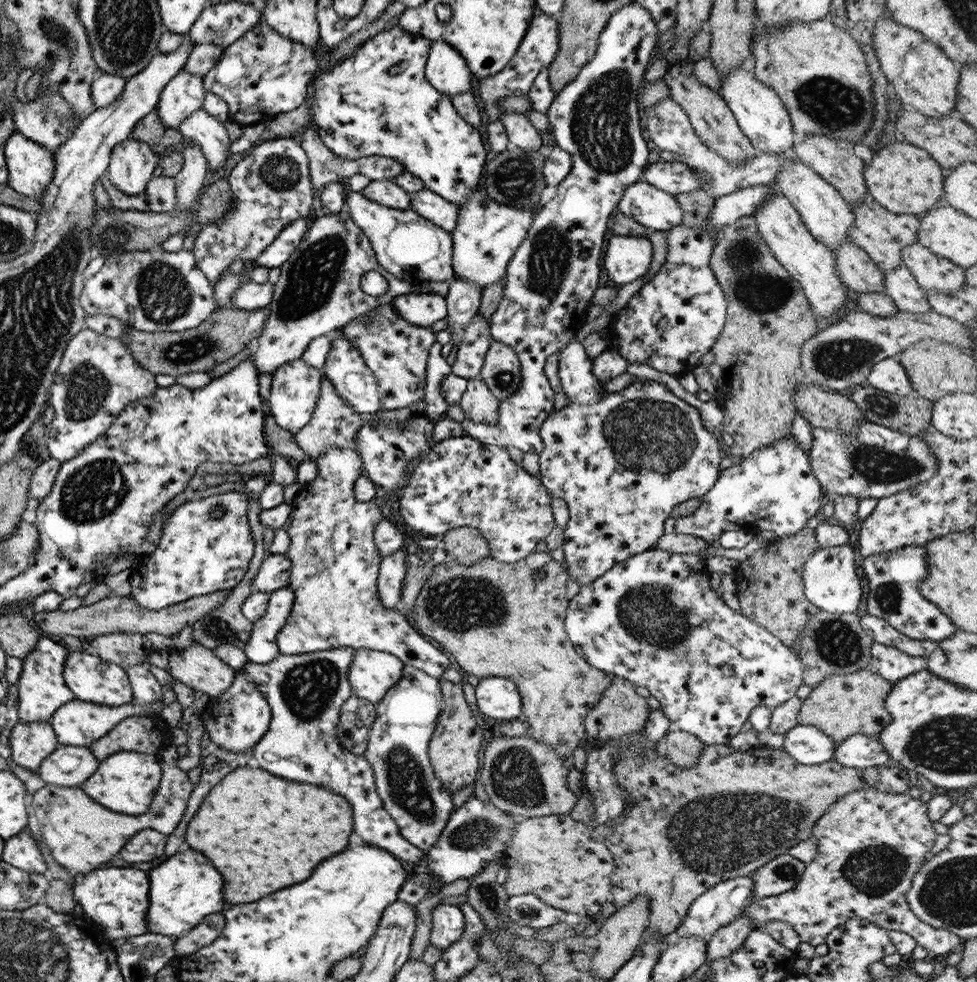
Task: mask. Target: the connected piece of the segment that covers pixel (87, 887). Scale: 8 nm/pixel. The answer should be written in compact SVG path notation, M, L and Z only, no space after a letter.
M106 868L78 876L72 894L85 915L93 923L101 925L105 929L104 934L112 941L148 933L149 889L148 874L138 868Z

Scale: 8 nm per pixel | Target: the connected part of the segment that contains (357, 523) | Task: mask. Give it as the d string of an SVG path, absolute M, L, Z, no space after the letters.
M330 445L326 447L326 451L316 459L318 464L318 475L314 477L314 480L305 485L300 485L297 496L294 501L290 503L293 507L291 513L291 519L289 520L286 529L290 534L290 546L286 551L285 556L288 556L292 560L292 569L290 569L290 579L288 579L288 588L294 592L296 598L288 616L288 620L283 624L282 630L278 632L277 644L281 654L285 655L301 655L308 654L310 652L318 652L325 650L332 650L332 648L369 648L375 651L384 651L397 656L400 660L403 660L406 665L416 668L416 670L422 670L426 672L428 676L434 676L434 678L440 679L446 668L451 666L450 658L444 654L444 651L433 647L430 642L424 640L423 636L410 622L404 613L398 606L388 608L382 605L380 601L380 595L378 595L378 587L376 587L376 580L378 580L378 572L380 572L380 562L384 556L378 553L378 547L374 543L373 534L376 530L376 525L384 519L382 512L379 510L376 503L360 503L355 500L353 490L355 482L360 476L364 476L364 466L362 466L362 458L356 450L344 447L336 447L336 445Z

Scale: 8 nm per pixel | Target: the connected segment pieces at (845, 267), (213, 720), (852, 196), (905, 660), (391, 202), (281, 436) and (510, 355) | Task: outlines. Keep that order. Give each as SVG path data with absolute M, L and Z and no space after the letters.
M847 241L834 250L836 273L842 282L862 294L884 294L884 271L854 242Z
M236 670L233 683L214 699L208 715L204 715L204 728L211 742L230 751L242 751L253 746L266 734L272 711L266 697L260 693L258 685L244 673Z
M804 136L802 141L796 140L792 146L792 154L798 156L805 166L818 176L822 176L828 184L832 184L845 201L852 205L862 202L868 192L866 181L864 181L865 161L855 153L857 148L855 143L838 140L838 138Z
M875 643L871 649L869 668L895 683L910 674L926 670L926 657L908 656L896 648Z
M392 179L372 180L366 188L362 188L362 193L368 199L398 210L408 210L412 206L412 194L402 189Z
M270 414L265 416L264 432L265 441L270 448L292 460L296 465L307 458L302 448L296 443L296 439L292 433L282 429L282 427L276 423L276 419Z
M492 340L480 379L499 402L510 399L522 381L520 361L514 349L498 340Z

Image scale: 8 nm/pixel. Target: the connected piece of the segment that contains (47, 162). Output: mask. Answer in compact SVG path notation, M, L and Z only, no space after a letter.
M14 131L4 145L8 186L24 196L42 199L56 169L53 154L42 145Z

